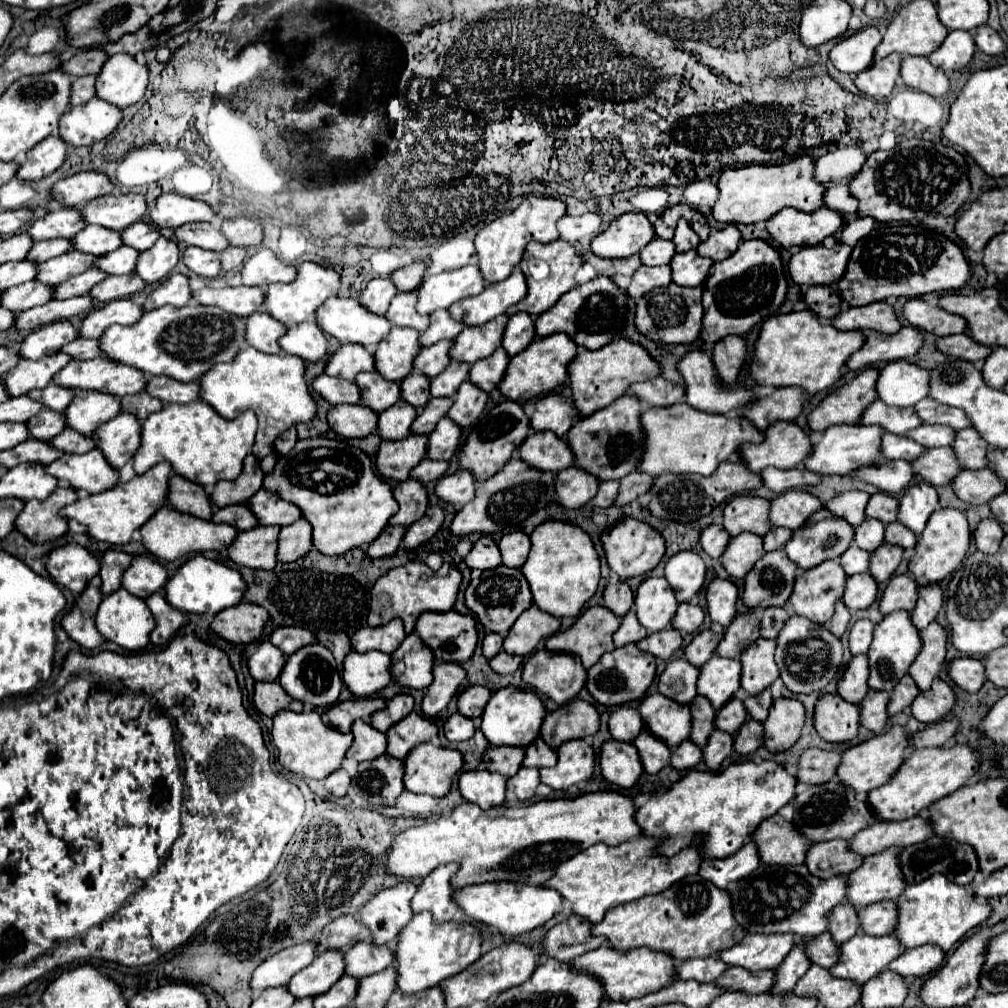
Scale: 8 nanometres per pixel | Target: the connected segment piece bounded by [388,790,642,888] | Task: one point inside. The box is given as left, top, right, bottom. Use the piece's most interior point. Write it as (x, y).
(504, 843)

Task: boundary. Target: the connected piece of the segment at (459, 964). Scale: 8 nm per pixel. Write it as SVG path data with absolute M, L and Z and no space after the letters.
M430 912L414 914L410 924L398 934L396 962L398 962L398 988L404 994L438 986L442 980L466 970L482 956L480 928L470 922L434 922Z

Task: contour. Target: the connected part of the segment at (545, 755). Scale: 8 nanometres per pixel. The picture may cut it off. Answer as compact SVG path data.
M534 740L534 744L530 744L526 748L526 756L524 756L524 762L522 766L536 766L536 768L542 768L542 766L554 766L558 760L556 752L542 740Z

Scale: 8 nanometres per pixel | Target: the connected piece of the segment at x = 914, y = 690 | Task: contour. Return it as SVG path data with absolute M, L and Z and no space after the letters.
M906 674L896 686L894 686L894 690L892 690L892 694L890 694L890 700L888 700L888 714L892 716L892 714L898 714L898 712L902 712L904 708L908 708L910 704L912 704L912 700L918 696L918 686L914 684L914 680Z

